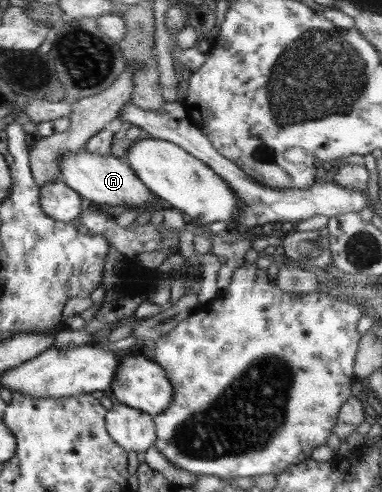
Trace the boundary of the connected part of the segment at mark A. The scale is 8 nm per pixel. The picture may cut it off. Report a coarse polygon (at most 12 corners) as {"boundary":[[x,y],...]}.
{"boundary":[[85,148],[61,157],[60,181],[94,204],[159,199],[125,159]]}

